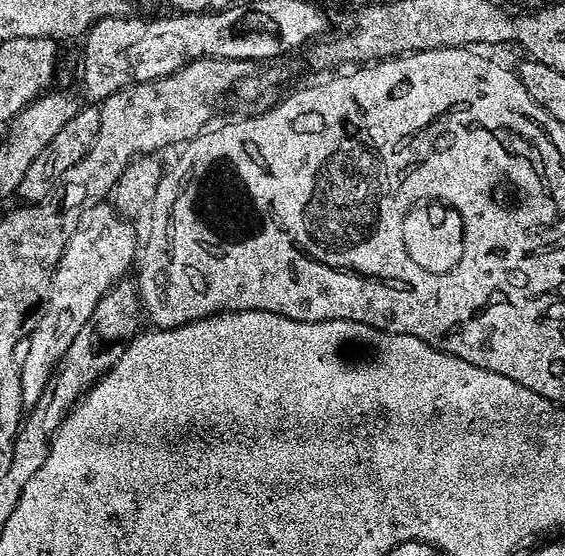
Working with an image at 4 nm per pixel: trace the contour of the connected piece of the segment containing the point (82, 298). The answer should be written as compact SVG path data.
M102 204L87 211L71 240L67 240L67 248L63 248L63 256L53 273L43 320L39 320L39 328L29 335L24 347L25 358L23 350L19 362L21 401L26 407L30 408L46 397L47 387L79 328L91 320L103 296L129 274L129 269L134 269L139 254L139 238L137 242L133 226L134 223L121 218L112 205Z

